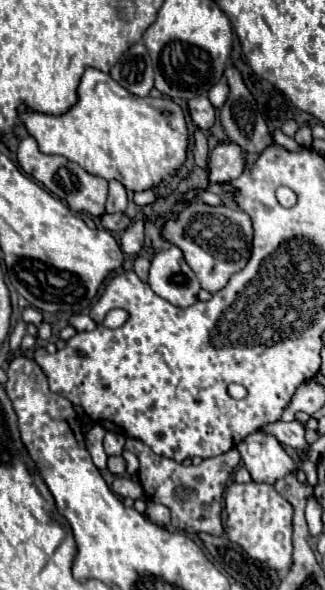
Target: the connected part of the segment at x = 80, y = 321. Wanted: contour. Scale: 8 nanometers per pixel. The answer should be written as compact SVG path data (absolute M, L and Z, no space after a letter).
M74 315L70 319L70 325L76 329L76 331L94 331L96 329L96 323L88 317L88 315Z

